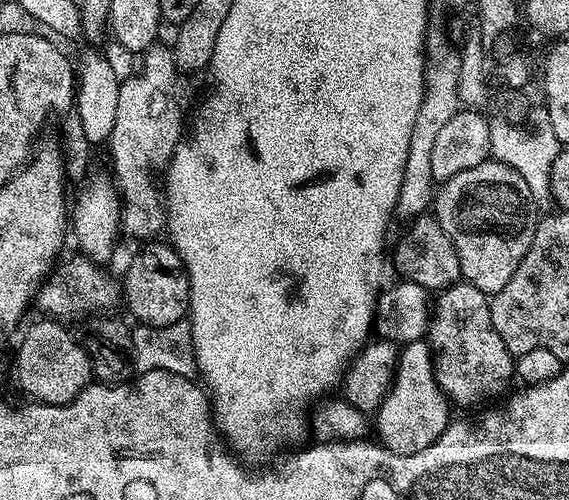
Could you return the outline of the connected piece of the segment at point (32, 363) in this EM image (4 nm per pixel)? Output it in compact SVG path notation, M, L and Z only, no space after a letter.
M52 317L42 318L42 323L37 323L21 339L17 347L17 383L29 394L30 400L38 403L50 403L51 405L64 405L72 403L84 387L94 382L93 361L89 357L88 350L80 343L71 332L68 331L64 322Z

